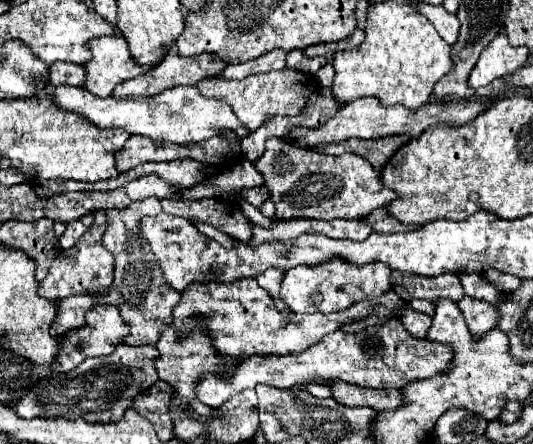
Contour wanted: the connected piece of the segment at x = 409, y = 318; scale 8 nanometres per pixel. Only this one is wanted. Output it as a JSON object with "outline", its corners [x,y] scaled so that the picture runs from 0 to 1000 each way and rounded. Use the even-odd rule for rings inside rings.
{"outline":[[[762,689],[762,703],[754,703],[750,716],[758,721],[754,730],[762,730],[765,748],[777,752],[777,757],[788,757],[788,761],[799,757],[799,748],[803,748],[803,739],[811,730],[811,716],[807,712],[799,712],[792,703],[777,703],[769,689]]]}

